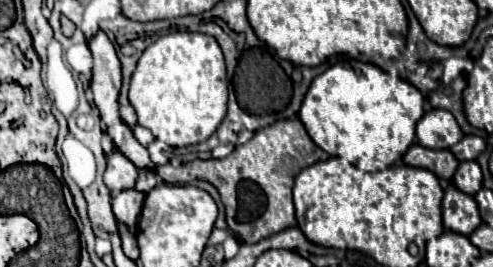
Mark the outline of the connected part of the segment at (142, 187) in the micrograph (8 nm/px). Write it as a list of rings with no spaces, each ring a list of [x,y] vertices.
[[[140,169],[140,177],[138,177],[138,183],[136,183],[136,191],[140,193],[150,193],[154,187],[156,187],[156,173],[154,171],[148,171],[148,169]]]

